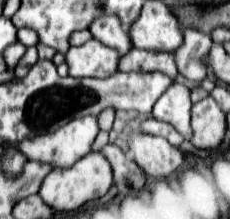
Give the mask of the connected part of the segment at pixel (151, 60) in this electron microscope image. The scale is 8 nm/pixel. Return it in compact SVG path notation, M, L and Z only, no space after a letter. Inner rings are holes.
M132 47L122 59L120 59L120 71L162 71L176 77L176 63L174 53L164 51L142 51Z

